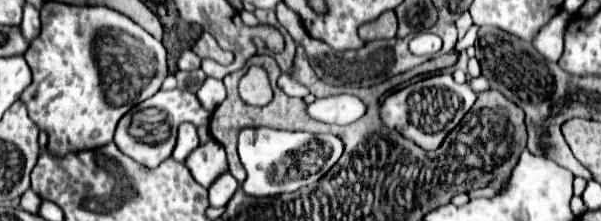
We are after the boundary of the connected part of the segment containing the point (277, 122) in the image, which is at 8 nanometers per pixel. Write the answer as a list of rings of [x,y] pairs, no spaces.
[[[247,63],[247,65],[261,65],[267,71],[269,81],[271,81],[271,89],[273,89],[273,99],[265,107],[251,107],[241,101],[241,97],[237,93],[237,83],[239,83],[245,69],[229,73],[223,79],[223,83],[227,85],[227,99],[215,109],[215,113],[211,117],[209,131],[211,131],[213,139],[219,141],[225,147],[225,151],[229,151],[229,159],[231,159],[231,143],[237,141],[237,133],[245,127],[271,127],[271,129],[287,129],[287,131],[307,131],[307,127],[325,127],[325,123],[317,123],[305,115],[305,103],[301,99],[289,97],[277,87],[277,73],[279,73],[277,63]]]

